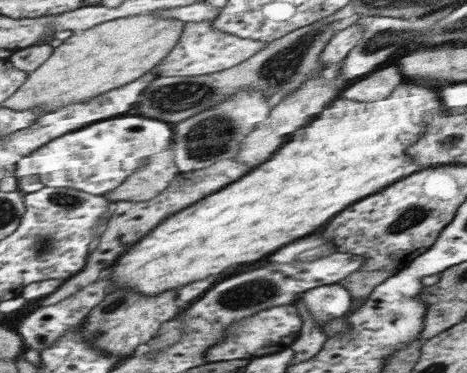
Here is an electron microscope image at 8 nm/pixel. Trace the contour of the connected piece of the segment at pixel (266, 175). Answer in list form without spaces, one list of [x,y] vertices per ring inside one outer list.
[[[399,84],[381,102],[369,104],[345,98],[339,100],[339,104],[335,104],[331,112],[323,112],[315,124],[299,128],[299,132],[295,132],[295,136],[291,136],[291,140],[279,148],[271,160],[259,164],[255,170],[243,176],[243,180],[237,180],[231,184],[231,188],[223,188],[223,192],[215,192],[215,196],[207,196],[203,204],[195,204],[195,208],[187,208],[187,212],[179,212],[179,216],[171,216],[171,220],[167,220],[159,232],[147,236],[143,244],[135,244],[135,248],[131,248],[131,252],[119,260],[121,266],[115,264],[111,268],[115,286],[129,286],[139,288],[139,292],[159,294],[169,288],[185,286],[193,280],[203,280],[211,274],[221,274],[221,270],[233,264],[261,260],[281,246],[301,236],[313,234],[343,208],[391,186],[411,172],[421,170],[421,166],[415,164],[405,150],[425,134],[425,112],[433,110],[435,106],[443,106],[439,92],[405,84]]]

